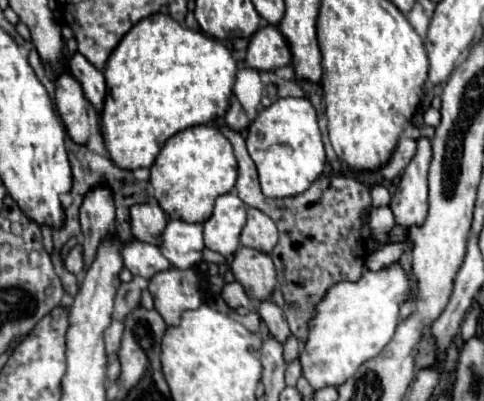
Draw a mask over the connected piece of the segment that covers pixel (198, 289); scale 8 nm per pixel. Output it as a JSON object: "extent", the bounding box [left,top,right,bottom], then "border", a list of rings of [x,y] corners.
{"extent":[148,267,210,327],"border":[[[176,267],[156,273],[150,279],[148,291],[154,299],[156,311],[170,327],[180,323],[184,311],[198,309],[210,297],[204,279],[196,269],[180,271]]]}

